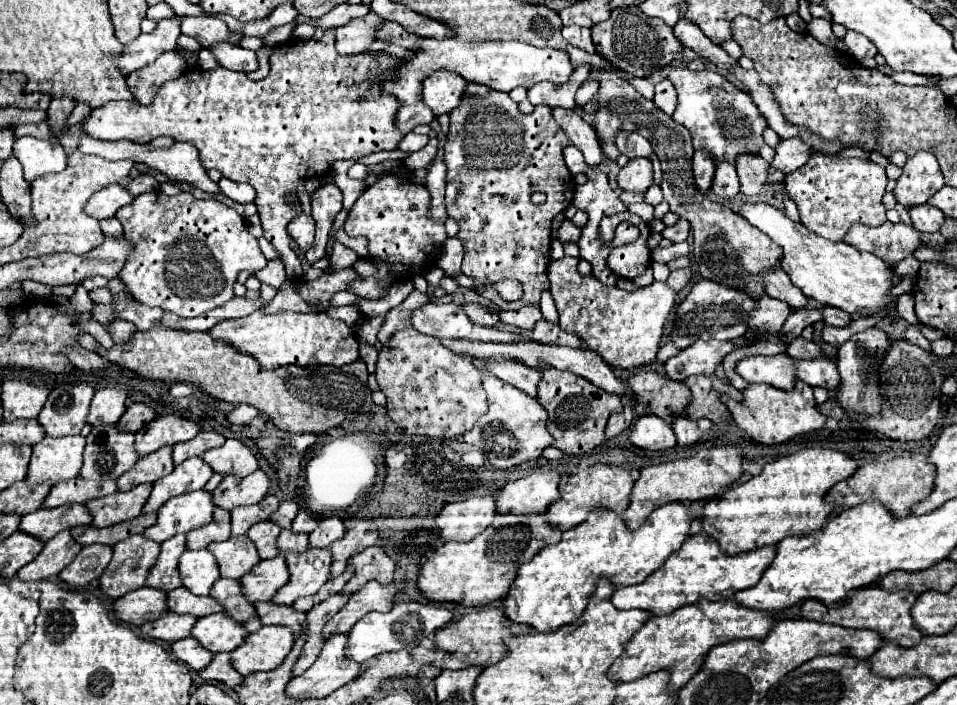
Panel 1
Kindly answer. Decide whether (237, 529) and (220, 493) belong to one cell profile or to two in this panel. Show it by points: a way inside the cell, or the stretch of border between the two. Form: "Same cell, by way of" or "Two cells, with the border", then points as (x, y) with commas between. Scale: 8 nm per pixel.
Two cells, with the border (231, 511), (232, 509), (234, 509), (234, 507), (255, 505), (256, 503), (262, 501), (262, 499), (267, 495)

